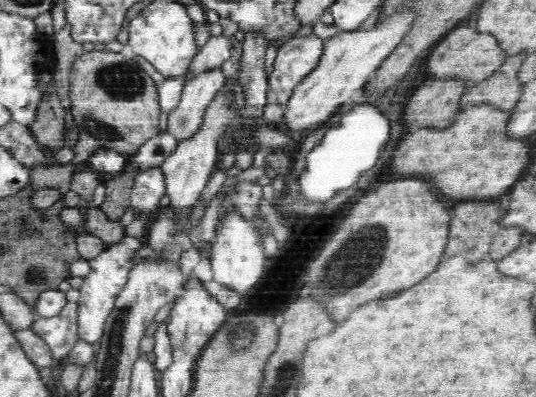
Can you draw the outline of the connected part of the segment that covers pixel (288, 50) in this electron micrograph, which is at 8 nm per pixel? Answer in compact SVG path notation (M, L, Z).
M313 32L291 38L278 49L274 70L268 77L269 88L276 94L278 104L286 105L296 85L319 63L322 51L323 40Z

